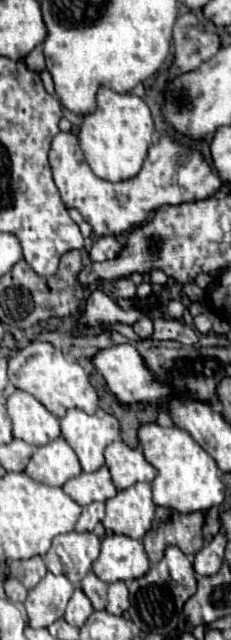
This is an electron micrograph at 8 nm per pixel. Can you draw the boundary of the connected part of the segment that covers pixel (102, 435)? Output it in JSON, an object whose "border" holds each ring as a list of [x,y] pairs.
{"border":[[[78,408],[68,410],[60,420],[62,438],[70,442],[80,458],[84,472],[94,472],[104,466],[104,448],[120,440],[120,422],[106,414],[104,410],[96,414],[86,414]]]}

